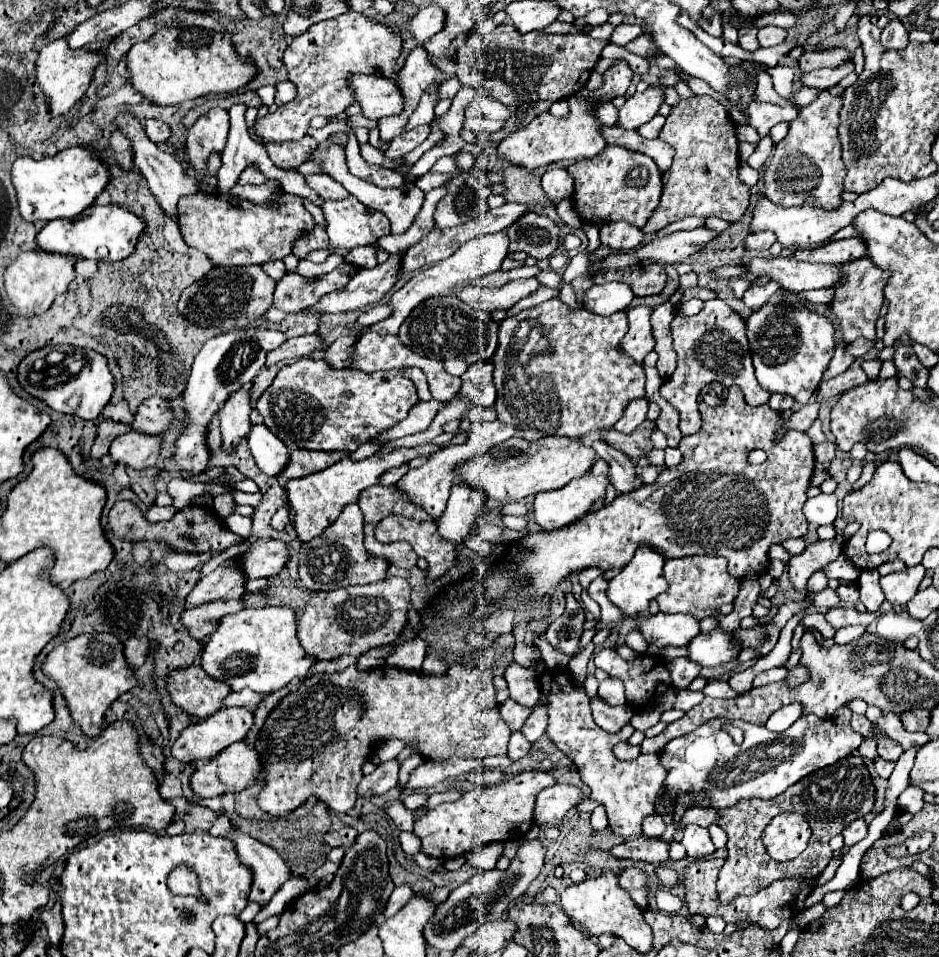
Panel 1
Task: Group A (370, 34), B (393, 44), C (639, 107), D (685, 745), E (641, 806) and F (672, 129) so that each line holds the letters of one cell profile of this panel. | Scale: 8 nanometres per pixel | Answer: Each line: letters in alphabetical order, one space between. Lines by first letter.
A B
C
D
E
F

